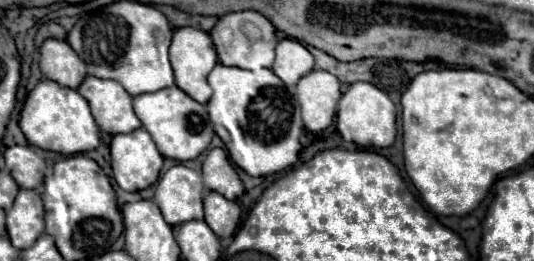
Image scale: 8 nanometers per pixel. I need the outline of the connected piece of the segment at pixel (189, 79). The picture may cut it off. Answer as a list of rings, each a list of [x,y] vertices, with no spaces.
[[[194,27],[176,29],[174,37],[172,37],[172,45],[170,45],[170,63],[172,63],[172,69],[174,69],[176,85],[186,95],[190,95],[194,101],[206,105],[208,99],[212,97],[212,89],[208,85],[208,73],[218,63],[218,53],[214,49],[214,43],[210,41],[210,35],[206,31],[194,29]]]

